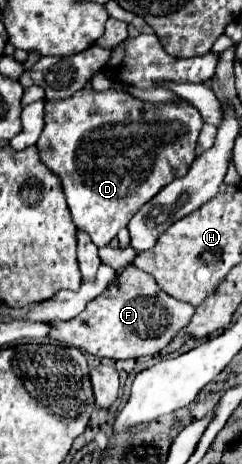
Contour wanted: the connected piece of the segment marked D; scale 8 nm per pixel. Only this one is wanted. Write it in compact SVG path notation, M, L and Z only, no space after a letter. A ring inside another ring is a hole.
M83 88L65 100L45 100L45 128L37 150L41 162L61 178L77 230L87 232L93 244L107 246L121 228L127 228L129 220L145 202L169 182L189 172L197 156L195 146L201 128L203 118L199 110L187 100L155 106L127 92L95 92L93 88Z

